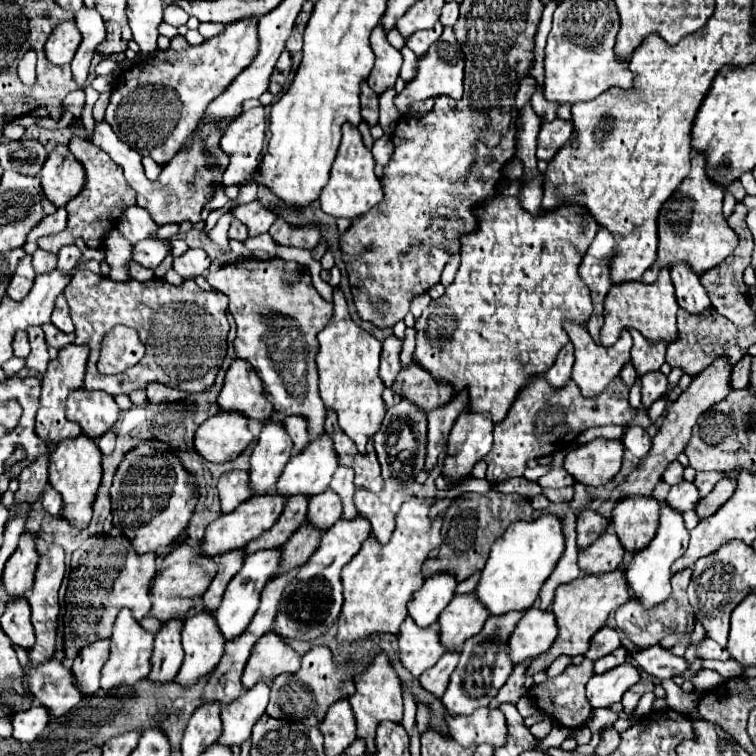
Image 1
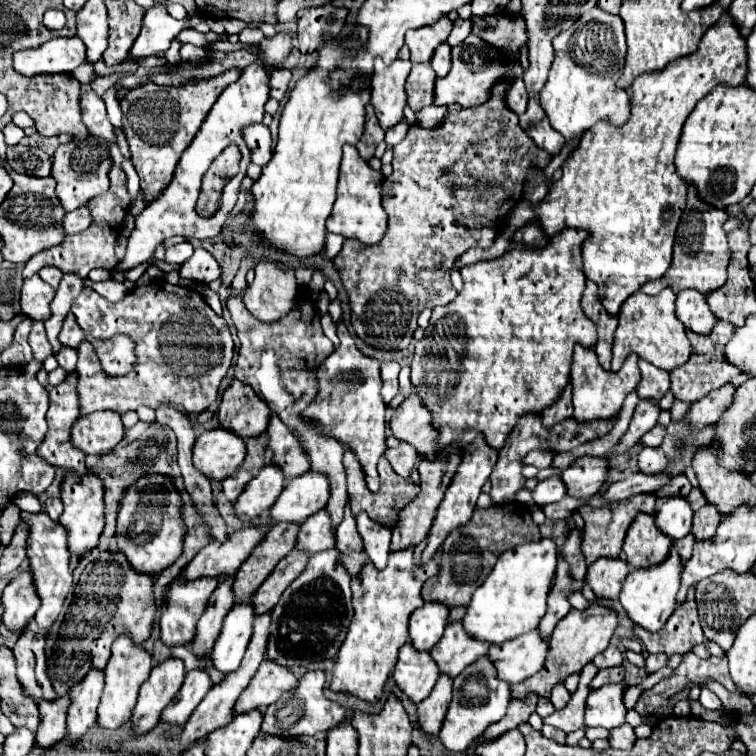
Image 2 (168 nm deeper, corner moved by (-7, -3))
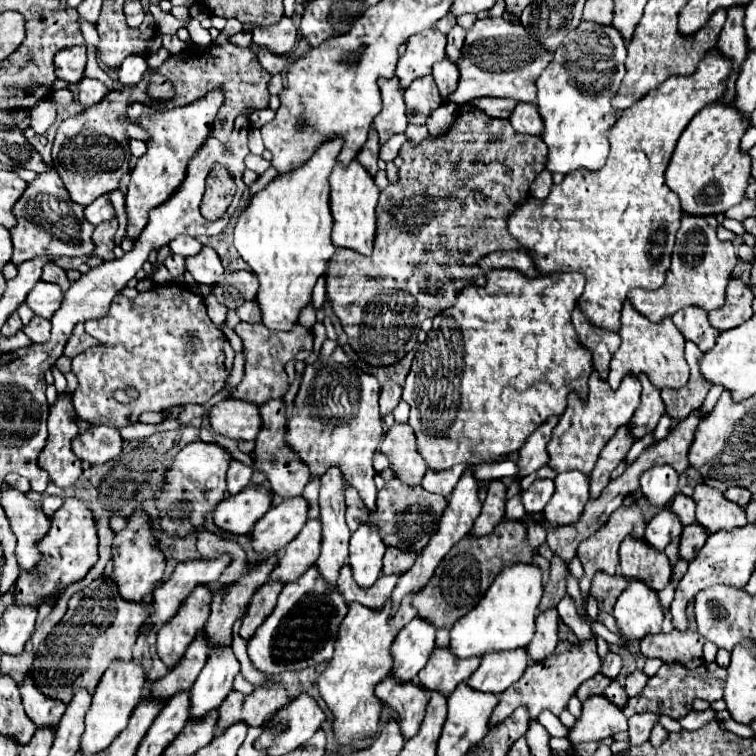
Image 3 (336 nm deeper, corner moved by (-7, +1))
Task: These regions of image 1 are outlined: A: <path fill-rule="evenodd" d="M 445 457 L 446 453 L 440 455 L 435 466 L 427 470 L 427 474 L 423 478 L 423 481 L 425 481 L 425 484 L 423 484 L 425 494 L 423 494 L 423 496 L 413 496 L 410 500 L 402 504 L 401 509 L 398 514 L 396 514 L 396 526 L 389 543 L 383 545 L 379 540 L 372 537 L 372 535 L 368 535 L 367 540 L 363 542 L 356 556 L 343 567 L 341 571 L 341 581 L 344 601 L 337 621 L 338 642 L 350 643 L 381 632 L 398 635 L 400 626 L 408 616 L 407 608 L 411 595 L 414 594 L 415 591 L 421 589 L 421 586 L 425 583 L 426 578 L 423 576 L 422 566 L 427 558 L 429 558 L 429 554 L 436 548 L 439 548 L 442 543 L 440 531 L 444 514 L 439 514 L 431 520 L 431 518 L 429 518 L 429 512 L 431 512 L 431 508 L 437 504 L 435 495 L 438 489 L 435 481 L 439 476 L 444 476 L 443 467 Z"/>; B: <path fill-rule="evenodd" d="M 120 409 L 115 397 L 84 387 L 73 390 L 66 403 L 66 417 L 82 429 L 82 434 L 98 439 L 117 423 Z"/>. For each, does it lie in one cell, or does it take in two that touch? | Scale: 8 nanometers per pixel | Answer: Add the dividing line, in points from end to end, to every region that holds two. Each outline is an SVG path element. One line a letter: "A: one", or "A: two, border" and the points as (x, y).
A: one
B: one

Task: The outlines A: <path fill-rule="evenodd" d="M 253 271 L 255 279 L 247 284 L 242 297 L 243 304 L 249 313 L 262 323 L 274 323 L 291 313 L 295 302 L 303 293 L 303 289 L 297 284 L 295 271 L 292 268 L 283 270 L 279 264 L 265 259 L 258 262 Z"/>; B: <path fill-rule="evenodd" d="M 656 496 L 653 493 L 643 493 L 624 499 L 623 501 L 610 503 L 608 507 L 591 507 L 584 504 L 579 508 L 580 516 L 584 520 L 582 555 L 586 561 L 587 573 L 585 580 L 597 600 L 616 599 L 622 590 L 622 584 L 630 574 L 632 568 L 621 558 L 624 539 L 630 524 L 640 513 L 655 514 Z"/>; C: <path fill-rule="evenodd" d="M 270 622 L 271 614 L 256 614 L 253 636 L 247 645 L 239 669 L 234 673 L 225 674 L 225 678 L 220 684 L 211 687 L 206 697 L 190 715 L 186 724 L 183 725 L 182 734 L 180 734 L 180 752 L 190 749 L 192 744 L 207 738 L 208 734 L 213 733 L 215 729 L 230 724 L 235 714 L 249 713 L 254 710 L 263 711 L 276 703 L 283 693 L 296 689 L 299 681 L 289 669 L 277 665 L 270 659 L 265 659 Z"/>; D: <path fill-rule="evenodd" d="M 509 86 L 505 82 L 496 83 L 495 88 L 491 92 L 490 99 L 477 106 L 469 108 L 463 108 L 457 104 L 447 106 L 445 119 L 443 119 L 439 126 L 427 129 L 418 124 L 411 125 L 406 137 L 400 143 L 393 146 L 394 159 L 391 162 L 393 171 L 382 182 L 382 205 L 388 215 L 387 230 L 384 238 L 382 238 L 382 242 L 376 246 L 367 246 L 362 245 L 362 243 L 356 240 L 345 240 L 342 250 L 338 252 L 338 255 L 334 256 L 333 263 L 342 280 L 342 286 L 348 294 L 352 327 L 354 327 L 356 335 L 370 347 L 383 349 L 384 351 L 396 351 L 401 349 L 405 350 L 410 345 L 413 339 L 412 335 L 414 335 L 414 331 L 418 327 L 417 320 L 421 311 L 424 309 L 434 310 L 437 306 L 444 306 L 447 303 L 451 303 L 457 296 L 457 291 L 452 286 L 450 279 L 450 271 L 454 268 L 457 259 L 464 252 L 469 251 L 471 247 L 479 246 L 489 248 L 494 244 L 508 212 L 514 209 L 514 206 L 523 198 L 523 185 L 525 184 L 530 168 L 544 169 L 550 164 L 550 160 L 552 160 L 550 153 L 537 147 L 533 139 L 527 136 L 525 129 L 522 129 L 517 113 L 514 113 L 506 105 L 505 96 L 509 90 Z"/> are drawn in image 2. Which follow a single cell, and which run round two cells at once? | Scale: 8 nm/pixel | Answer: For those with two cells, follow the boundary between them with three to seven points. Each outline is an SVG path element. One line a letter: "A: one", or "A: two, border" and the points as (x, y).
A: one
B: two, border (620, 558), (601, 556), (587, 566)
C: two, border (265, 660), (257, 667), (249, 683), (234, 702), (233, 711), (235, 713)
D: one

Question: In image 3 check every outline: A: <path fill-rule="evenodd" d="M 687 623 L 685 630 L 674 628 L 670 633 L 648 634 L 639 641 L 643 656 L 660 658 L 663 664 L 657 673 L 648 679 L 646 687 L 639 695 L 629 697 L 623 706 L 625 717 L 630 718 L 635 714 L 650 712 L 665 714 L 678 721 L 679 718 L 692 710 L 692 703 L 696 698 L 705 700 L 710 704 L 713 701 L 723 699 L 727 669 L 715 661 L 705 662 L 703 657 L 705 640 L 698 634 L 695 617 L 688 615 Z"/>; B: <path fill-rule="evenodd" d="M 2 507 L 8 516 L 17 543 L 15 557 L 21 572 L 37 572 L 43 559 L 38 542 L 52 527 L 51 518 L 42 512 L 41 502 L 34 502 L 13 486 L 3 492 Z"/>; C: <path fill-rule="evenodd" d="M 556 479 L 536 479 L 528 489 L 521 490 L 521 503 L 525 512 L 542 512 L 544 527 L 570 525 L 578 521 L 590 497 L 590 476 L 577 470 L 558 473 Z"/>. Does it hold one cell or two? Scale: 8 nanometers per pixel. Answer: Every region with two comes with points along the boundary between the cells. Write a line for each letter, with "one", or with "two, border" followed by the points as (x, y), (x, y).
A: two, border (705, 662), (696, 667), (686, 665), (681, 661), (663, 664)
B: one
C: two, border (553, 480), (553, 494), (542, 511)

